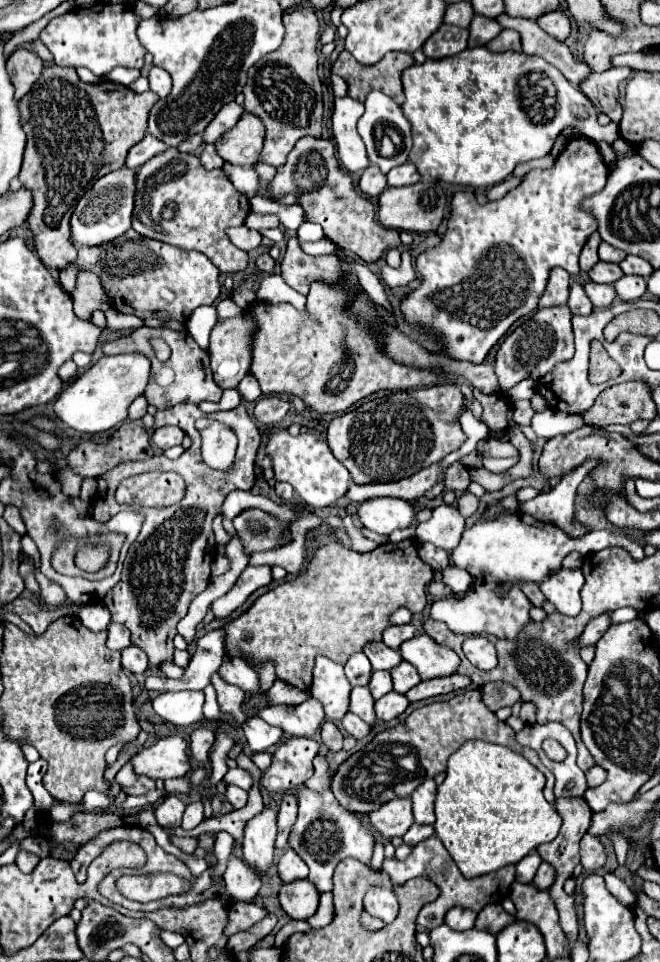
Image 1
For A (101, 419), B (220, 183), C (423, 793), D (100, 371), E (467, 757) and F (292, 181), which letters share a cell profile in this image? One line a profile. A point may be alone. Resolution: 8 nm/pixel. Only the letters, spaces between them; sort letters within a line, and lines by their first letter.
A D
B
C
E
F

